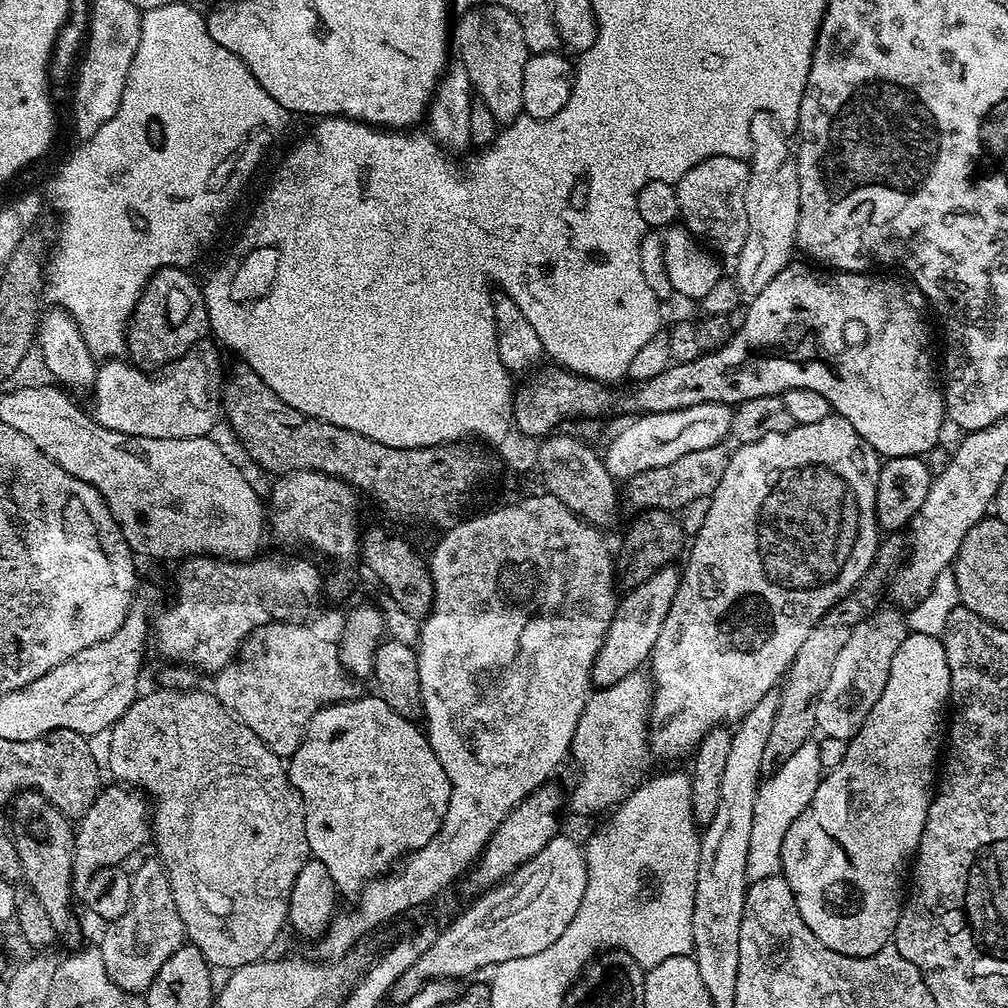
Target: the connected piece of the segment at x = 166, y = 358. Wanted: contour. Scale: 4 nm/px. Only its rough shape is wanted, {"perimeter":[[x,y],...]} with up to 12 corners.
{"perimeter":[[160,268],[132,311],[133,367],[155,373],[209,335],[201,285]]}

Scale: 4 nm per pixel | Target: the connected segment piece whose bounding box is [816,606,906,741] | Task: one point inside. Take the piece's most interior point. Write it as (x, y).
(862, 668)

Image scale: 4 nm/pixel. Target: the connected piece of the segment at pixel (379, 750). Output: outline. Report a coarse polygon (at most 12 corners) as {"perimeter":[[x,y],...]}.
{"perimeter":[[379,695],[286,764],[310,856],[359,897],[438,834],[450,778]]}

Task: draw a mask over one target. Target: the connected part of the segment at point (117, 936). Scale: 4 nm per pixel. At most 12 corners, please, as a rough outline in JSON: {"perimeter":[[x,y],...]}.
{"perimeter":[[159,859],[131,873],[130,906],[98,951],[139,994],[186,940]]}

